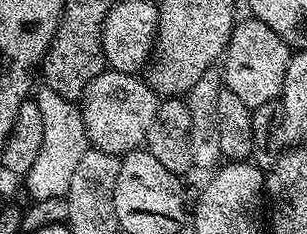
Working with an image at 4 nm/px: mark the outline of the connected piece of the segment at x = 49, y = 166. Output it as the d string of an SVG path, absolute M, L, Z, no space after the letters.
M44 85L36 90L35 100L42 114L43 140L34 166L25 176L30 198L42 201L68 196L72 172L75 171L76 164L89 148L80 108L74 102L63 99L61 95Z

